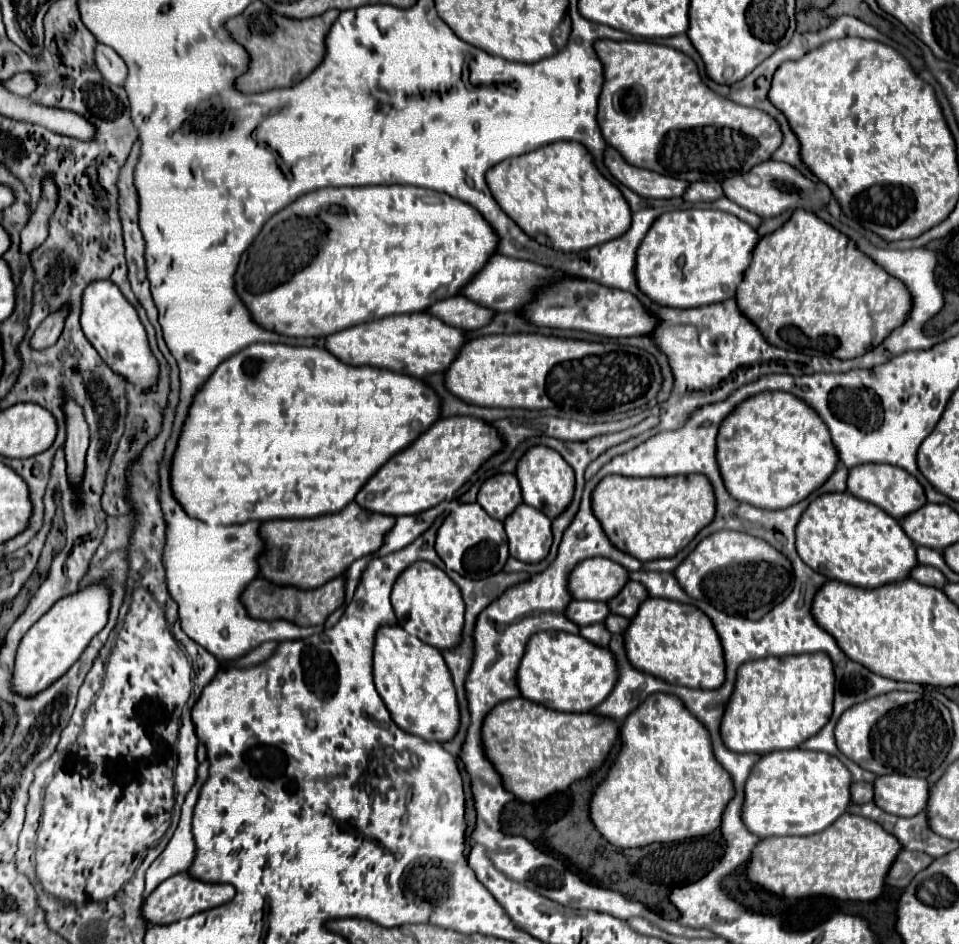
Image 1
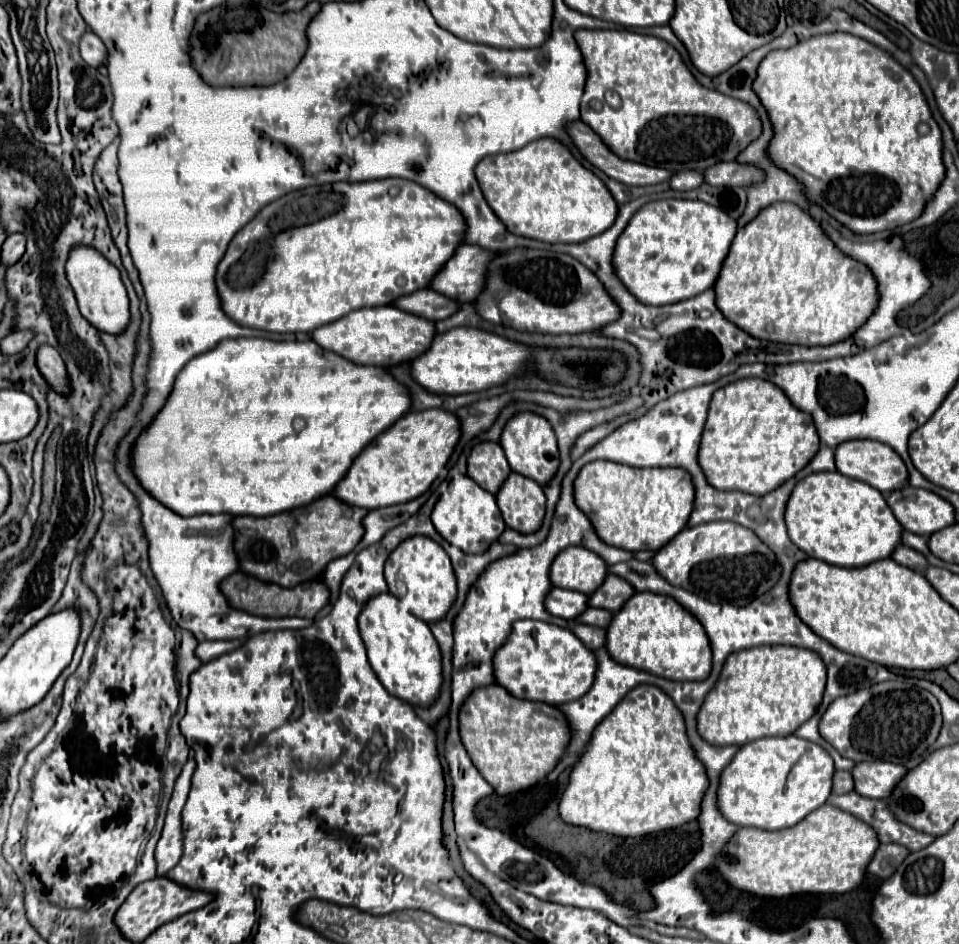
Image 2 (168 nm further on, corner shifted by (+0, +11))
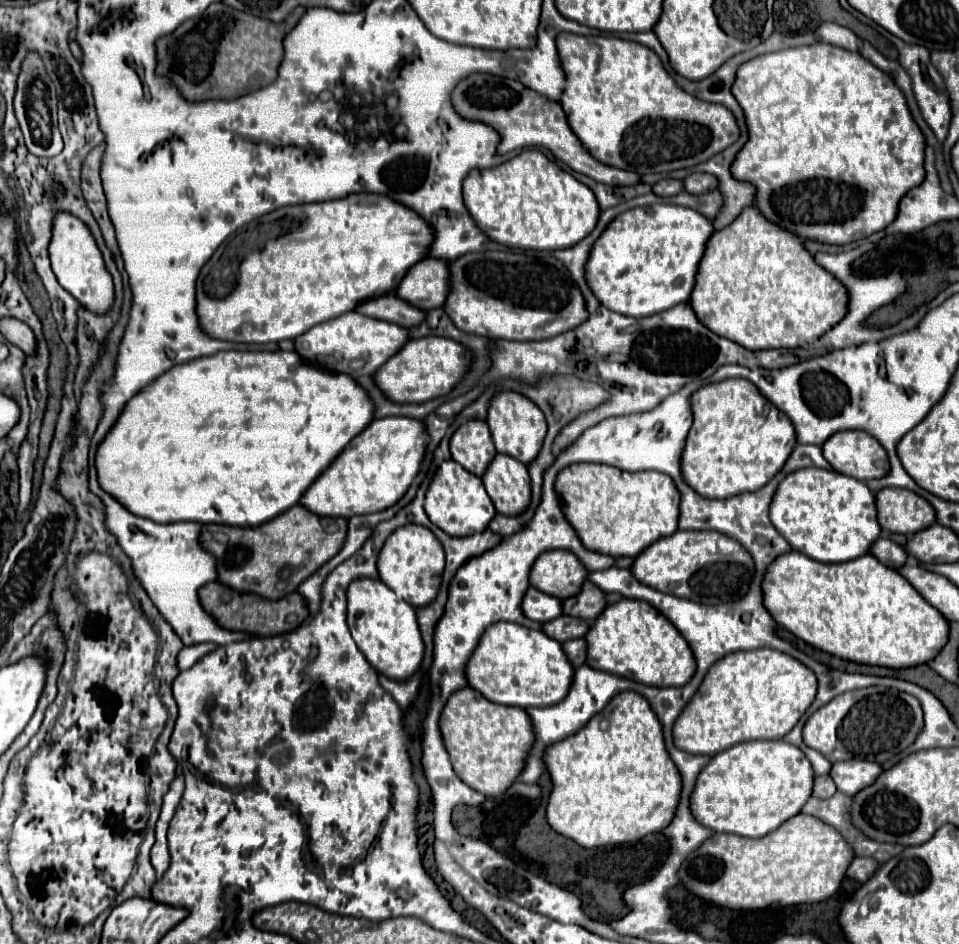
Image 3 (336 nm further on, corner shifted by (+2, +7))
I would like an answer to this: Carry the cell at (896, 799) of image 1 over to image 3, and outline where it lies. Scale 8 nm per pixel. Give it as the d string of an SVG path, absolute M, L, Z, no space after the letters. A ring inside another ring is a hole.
M853 759L853 761L839 761L833 763L831 777L837 785L837 791L853 797L861 787L869 787L869 783L877 781L877 775L881 775L883 767L879 763L869 763L865 759Z

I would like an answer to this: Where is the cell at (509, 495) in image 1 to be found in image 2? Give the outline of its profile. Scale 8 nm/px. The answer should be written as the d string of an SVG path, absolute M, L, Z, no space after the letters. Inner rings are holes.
M493 441L477 443L467 457L467 475L491 493L499 491L509 471L511 467L499 443L493 443Z

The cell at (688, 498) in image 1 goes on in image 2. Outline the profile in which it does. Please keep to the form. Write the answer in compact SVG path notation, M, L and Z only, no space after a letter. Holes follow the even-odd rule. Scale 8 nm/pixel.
M591 461L579 471L579 477L573 483L573 497L575 505L589 517L597 537L603 543L635 553L641 549L661 549L673 539L675 533L679 533L687 525L687 519L693 511L695 491L691 475L683 469L637 469L613 461Z

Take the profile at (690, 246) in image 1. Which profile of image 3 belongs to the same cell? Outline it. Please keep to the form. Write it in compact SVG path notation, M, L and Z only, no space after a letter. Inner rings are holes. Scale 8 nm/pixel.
M655 203L651 207L635 207L621 213L597 239L593 251L587 261L587 283L597 295L599 303L611 311L629 317L649 317L679 303L689 301L693 291L697 267L701 263L701 255L705 253L705 243L711 239L715 227L713 221L705 215L697 213L691 207Z

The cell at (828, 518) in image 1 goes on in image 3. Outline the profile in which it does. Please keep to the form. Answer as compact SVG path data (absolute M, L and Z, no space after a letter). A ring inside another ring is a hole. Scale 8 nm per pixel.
M817 467L799 469L781 481L771 503L771 521L795 551L821 563L845 563L867 555L883 533L869 487L833 469Z

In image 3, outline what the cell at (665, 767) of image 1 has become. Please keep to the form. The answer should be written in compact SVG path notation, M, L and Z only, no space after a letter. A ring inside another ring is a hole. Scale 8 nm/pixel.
M633 691L615 695L609 705L599 715L595 715L581 731L551 745L545 753L545 763L553 779L553 791L547 805L549 825L557 833L589 849L639 841L649 833L663 831L673 821L673 807L677 807L681 799L681 773L667 753L663 727L657 715L653 715L649 701ZM603 719L609 723L605 731Z

